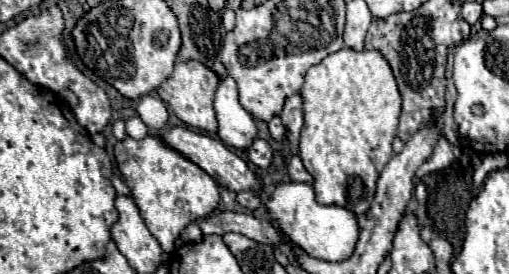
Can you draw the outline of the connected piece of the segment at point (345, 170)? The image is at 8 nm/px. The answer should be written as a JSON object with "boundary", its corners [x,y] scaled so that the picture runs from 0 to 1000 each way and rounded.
{"boundary":[[[670,175],[666,190],[642,204],[631,234],[615,241],[591,321],[599,453],[587,504],[587,569],[603,628],[619,650],[615,693],[627,745],[639,752],[674,752],[709,796],[737,723],[737,672],[752,606],[768,584],[772,547],[768,518],[780,489],[780,409],[788,409],[788,350],[772,285],[764,234],[737,182],[729,190],[694,190]]]}

